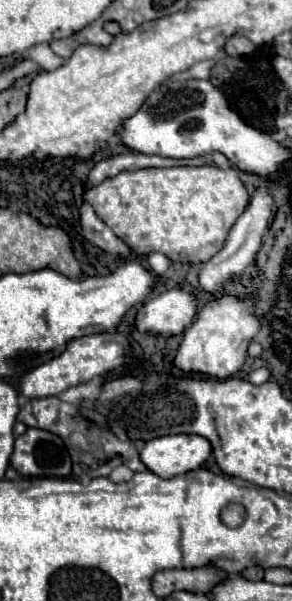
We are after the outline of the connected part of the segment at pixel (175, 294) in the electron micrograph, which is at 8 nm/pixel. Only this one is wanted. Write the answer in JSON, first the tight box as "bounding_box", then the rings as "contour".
{"bounding_box":[136,288,196,336],"contour":[[[172,288],[144,302],[136,314],[136,330],[154,336],[182,334],[196,314],[196,298],[190,292]]]}

